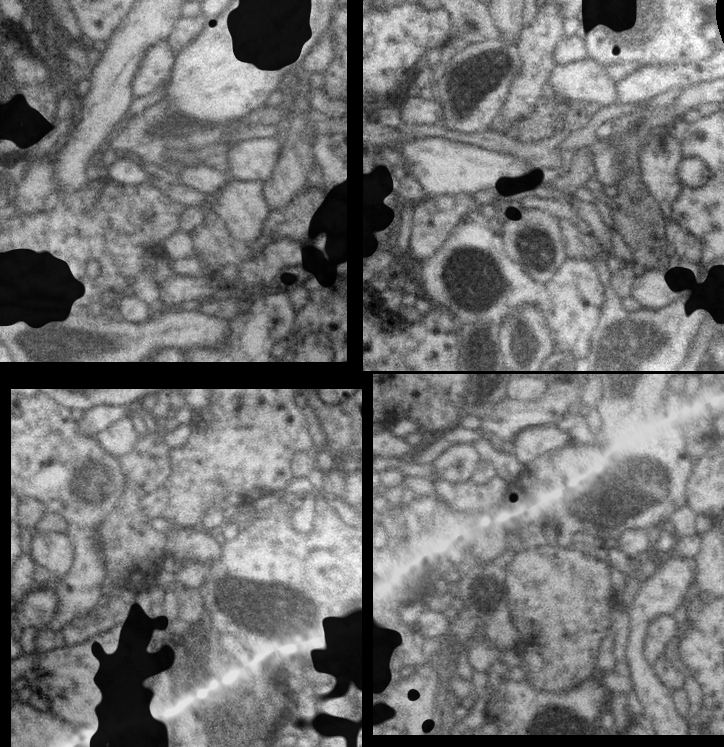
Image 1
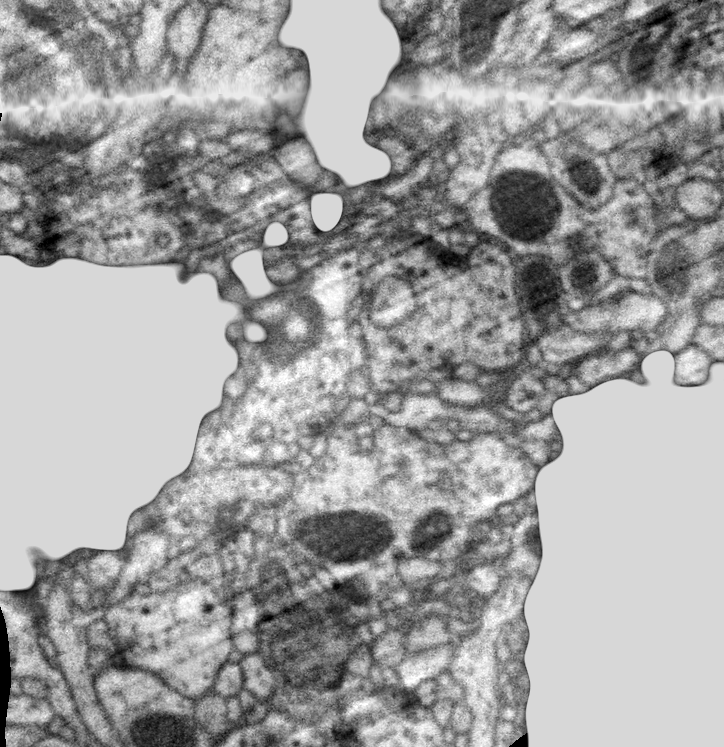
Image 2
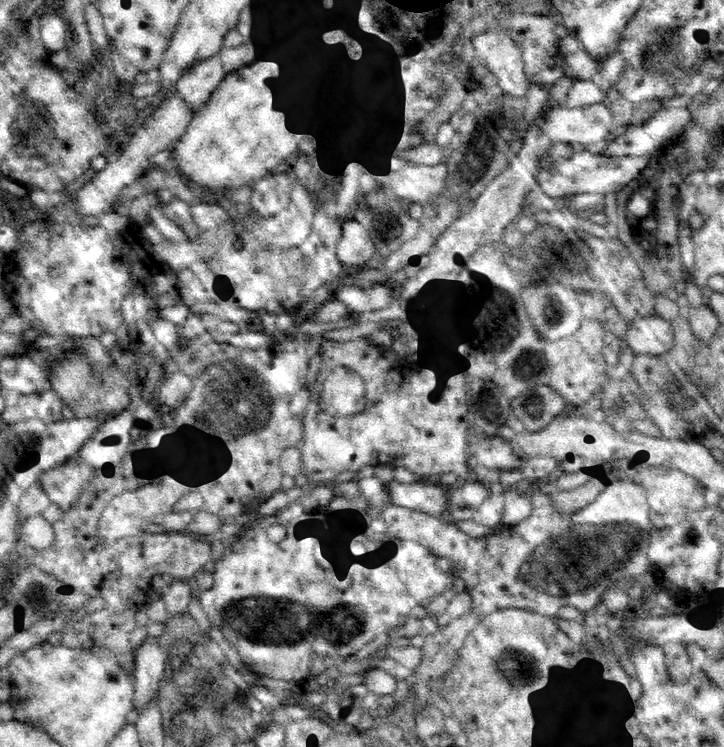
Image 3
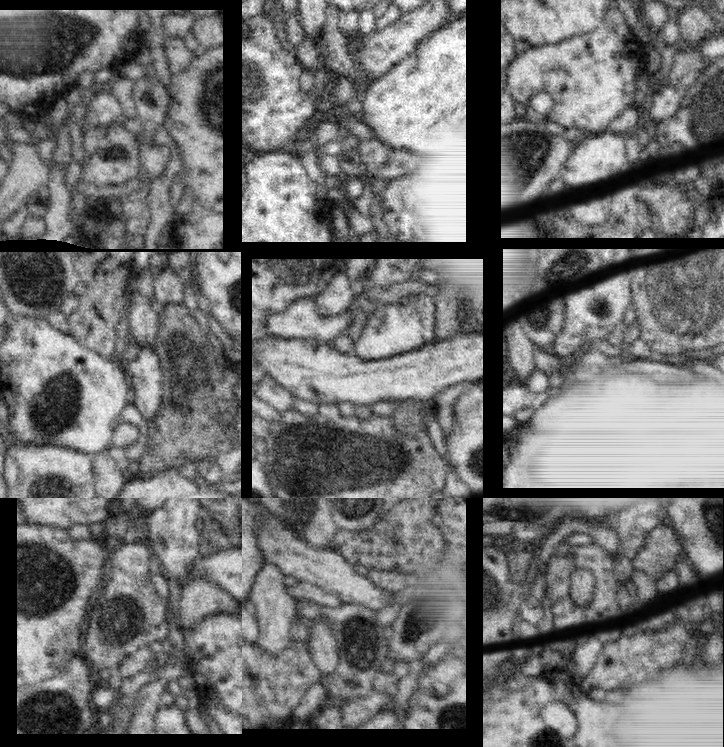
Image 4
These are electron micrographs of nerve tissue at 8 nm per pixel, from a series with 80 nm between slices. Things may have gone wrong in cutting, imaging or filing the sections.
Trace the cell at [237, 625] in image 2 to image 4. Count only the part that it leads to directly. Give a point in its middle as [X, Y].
[143, 322]

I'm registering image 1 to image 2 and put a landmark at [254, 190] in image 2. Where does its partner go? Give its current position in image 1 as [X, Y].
[189, 227]

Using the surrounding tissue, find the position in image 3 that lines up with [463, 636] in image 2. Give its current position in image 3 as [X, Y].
[360, 734]

